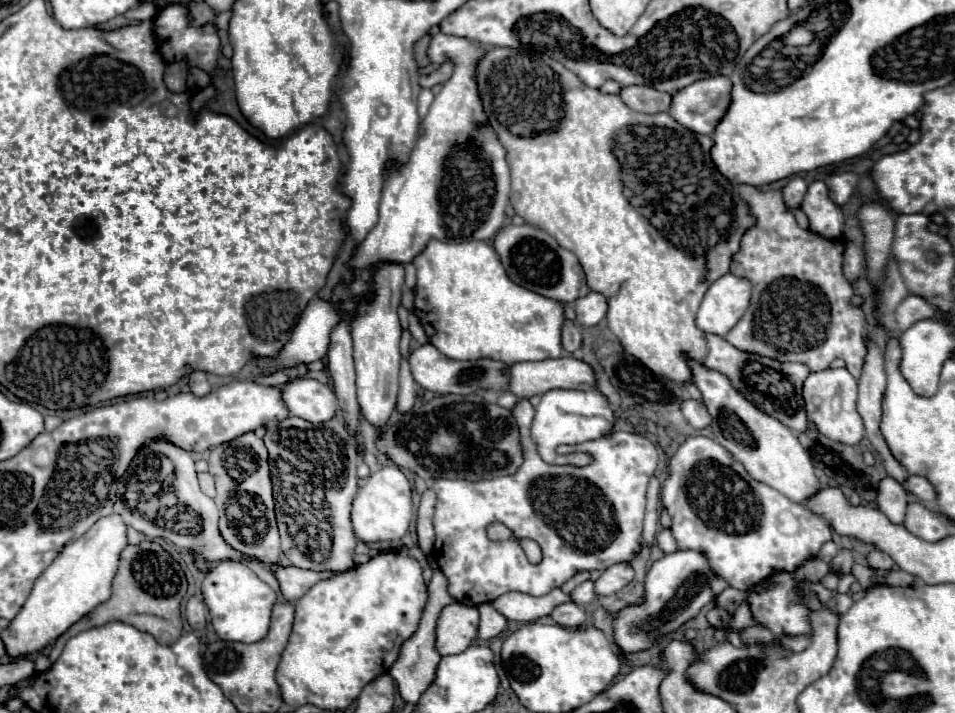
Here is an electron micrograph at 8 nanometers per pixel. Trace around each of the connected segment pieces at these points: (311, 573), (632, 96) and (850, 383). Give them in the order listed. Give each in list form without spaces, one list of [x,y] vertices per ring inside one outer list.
[[[268,564],[266,566],[278,580],[280,584],[280,592],[286,600],[298,600],[302,598],[302,594],[306,594],[306,590],[310,590],[310,586],[314,586],[320,580],[332,578],[336,574],[330,574],[330,570],[324,572],[316,572],[316,570],[306,570],[306,568],[298,568],[298,566],[282,566],[282,564]]]
[[[626,86],[620,92],[620,98],[638,112],[646,114],[658,114],[658,112],[668,112],[672,96],[660,90],[654,90],[652,86]]]
[[[828,368],[822,372],[812,372],[804,382],[802,394],[804,394],[808,418],[830,440],[836,440],[842,444],[858,444],[864,438],[864,424],[856,410],[858,380],[846,368],[838,368],[838,370]]]

